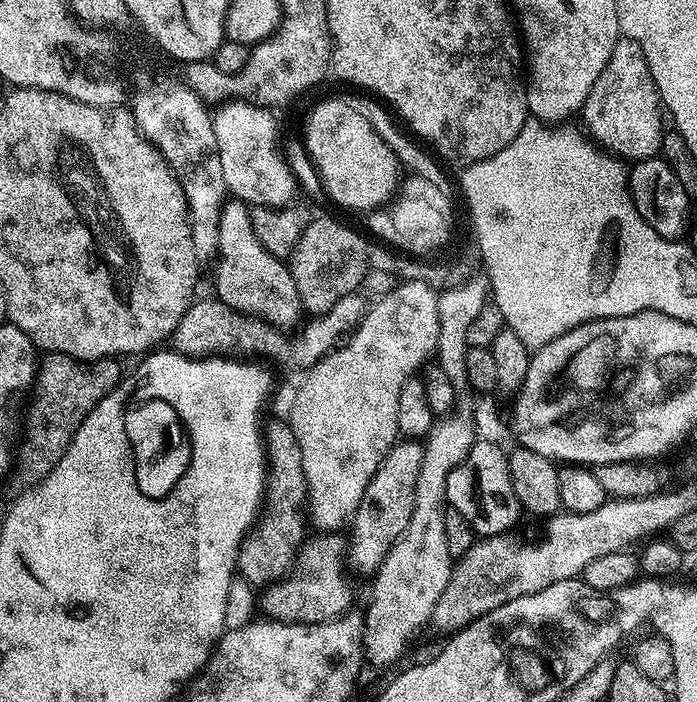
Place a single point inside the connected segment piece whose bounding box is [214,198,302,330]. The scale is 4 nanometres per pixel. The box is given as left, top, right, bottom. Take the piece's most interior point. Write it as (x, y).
(249, 279)

